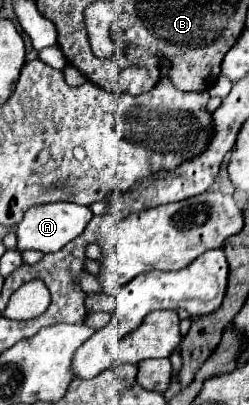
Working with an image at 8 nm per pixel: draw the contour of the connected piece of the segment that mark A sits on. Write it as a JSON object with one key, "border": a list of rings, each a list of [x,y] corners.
{"border":[[[48,203],[48,205],[30,207],[24,213],[22,223],[16,227],[18,251],[26,251],[26,249],[36,249],[40,253],[60,251],[66,243],[74,241],[86,229],[90,219],[92,219],[90,207],[84,207],[78,203]]]}

